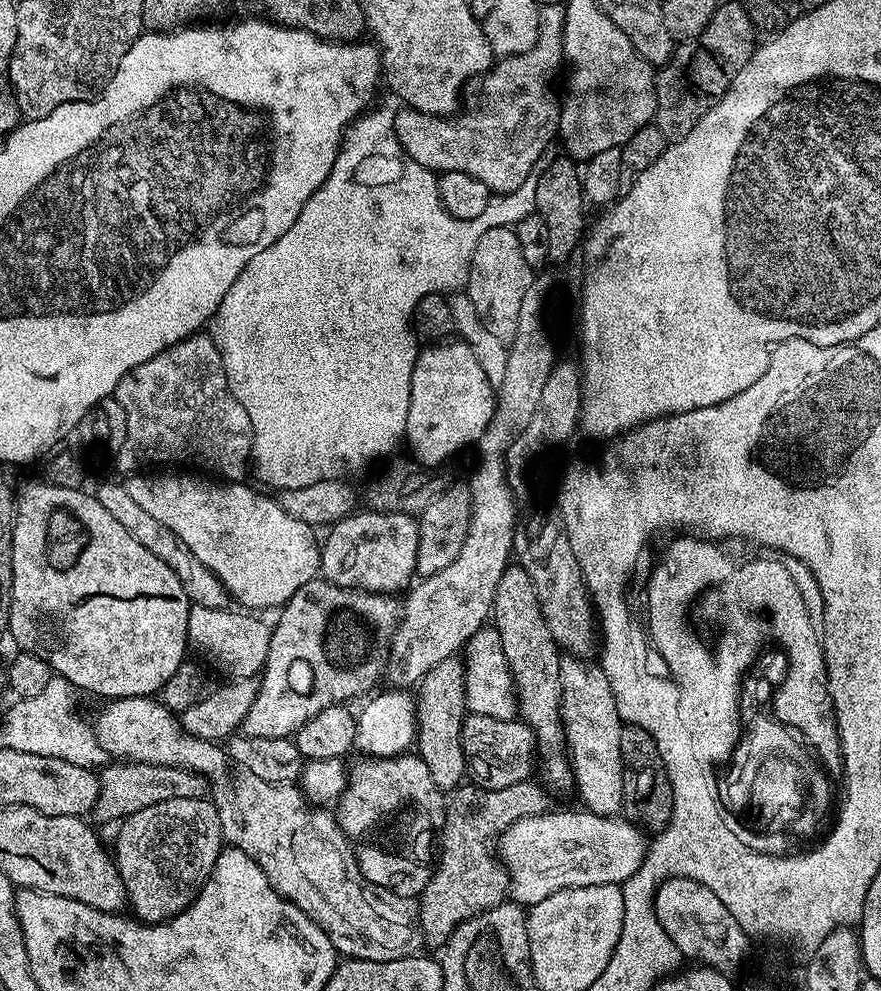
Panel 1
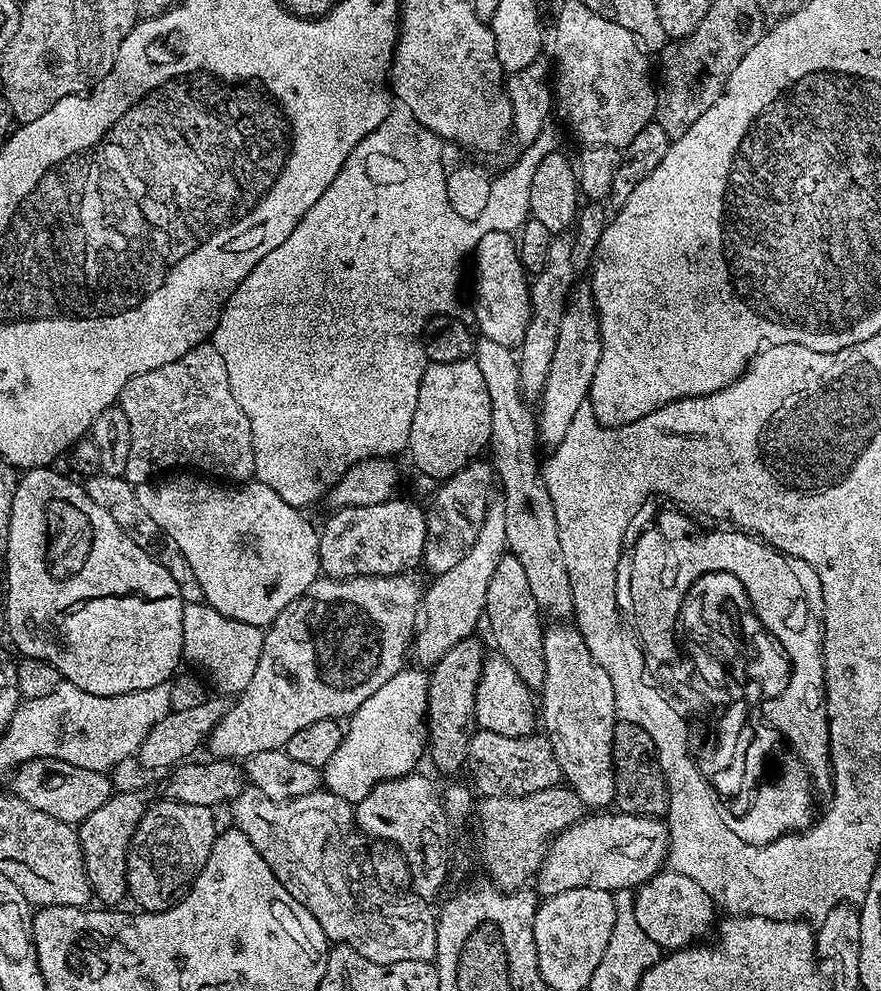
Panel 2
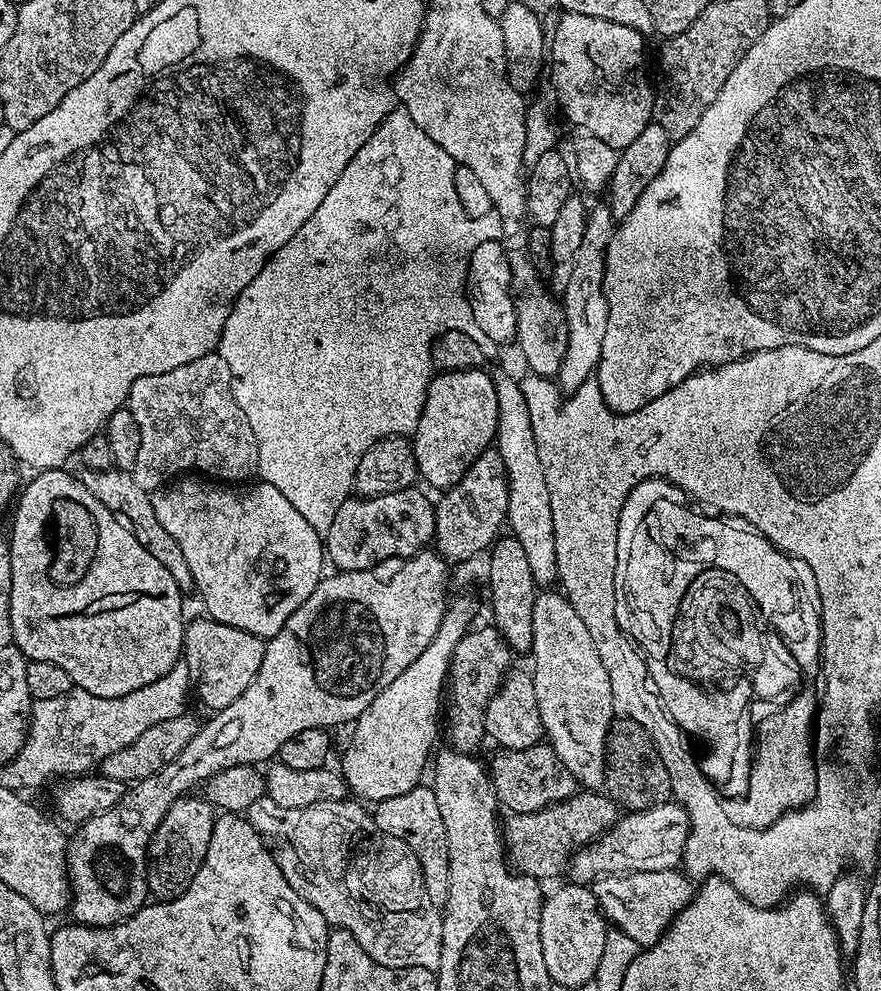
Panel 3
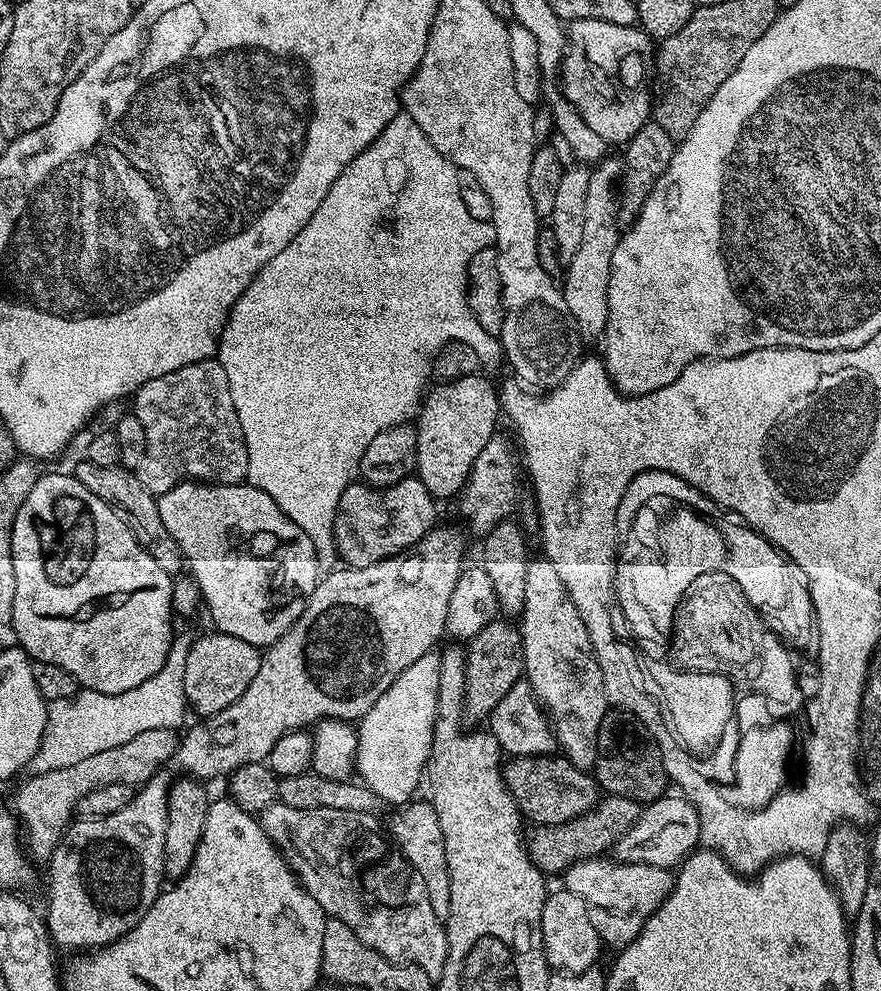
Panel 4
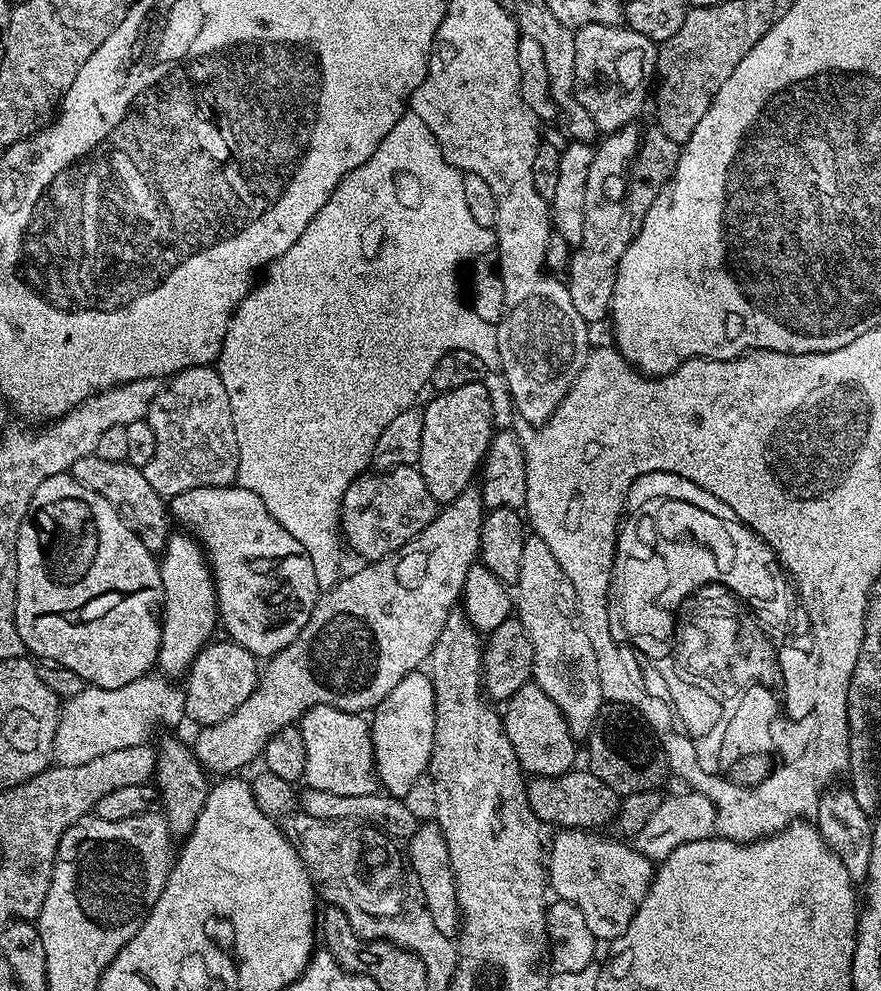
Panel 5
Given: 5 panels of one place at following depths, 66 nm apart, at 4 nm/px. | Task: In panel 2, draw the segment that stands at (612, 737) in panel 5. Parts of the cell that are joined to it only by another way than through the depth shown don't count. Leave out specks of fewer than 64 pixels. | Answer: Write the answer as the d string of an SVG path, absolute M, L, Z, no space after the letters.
M617 719L616 729L614 730L614 742L612 743L612 753L614 754L614 774L616 775L615 807L621 812L629 812L635 816L667 817L668 787L666 786L666 778L662 774L660 755L654 746L654 738L650 738L650 734L646 734L646 730L642 730L634 722Z

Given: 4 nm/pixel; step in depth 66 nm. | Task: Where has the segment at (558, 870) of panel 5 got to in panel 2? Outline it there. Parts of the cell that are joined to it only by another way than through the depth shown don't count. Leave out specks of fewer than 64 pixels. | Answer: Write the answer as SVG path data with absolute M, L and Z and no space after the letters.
M661 870L634 892L636 924L661 950L679 950L695 945L717 923L717 905L712 895L694 878L671 870Z

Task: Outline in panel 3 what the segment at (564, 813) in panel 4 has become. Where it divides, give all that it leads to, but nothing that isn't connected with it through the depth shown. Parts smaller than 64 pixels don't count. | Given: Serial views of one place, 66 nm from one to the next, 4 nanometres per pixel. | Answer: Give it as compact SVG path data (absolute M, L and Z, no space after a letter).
M541 742L529 748L516 750L505 748L497 751L492 764L487 765L488 775L492 781L492 788L496 792L496 799L501 805L509 809L509 813L541 812L552 804L568 800L575 796L578 785L574 774L562 766L562 758L554 754L551 744Z

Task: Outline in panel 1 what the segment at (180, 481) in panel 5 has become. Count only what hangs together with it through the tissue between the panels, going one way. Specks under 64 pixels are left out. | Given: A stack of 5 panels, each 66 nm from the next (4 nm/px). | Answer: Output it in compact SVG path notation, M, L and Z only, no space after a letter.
M211 335L188 336L182 342L162 350L154 358L134 366L118 382L114 398L126 410L126 442L116 451L114 463L123 474L136 474L147 464L180 466L197 464L208 474L215 474L224 482L244 482L250 476L252 458L252 427L250 414L242 410L238 398L228 389L224 363L214 346Z

